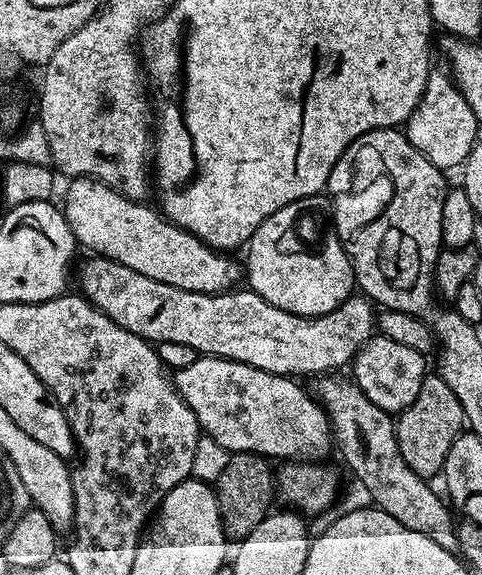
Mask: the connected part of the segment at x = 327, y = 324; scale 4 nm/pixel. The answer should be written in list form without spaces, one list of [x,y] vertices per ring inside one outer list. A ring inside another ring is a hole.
[[[91,255],[86,259],[90,260],[84,261],[82,269],[79,272],[77,269],[76,272],[76,276],[82,279],[81,295],[98,307],[105,316],[112,318],[112,322],[124,326],[124,330],[155,345],[180,342],[184,346],[192,346],[192,350],[201,355],[244,362],[248,366],[256,366],[272,374],[291,378],[303,378],[302,376],[317,378],[335,370],[342,370],[345,364],[347,367],[376,332],[375,305],[361,294],[351,295],[350,299],[344,301],[336,310],[323,316],[297,316],[288,310],[272,306],[272,302],[264,302],[260,294],[249,290],[243,292],[180,290],[180,286],[168,286],[168,282],[156,282],[156,278],[148,278],[128,266],[117,264],[115,260],[107,260],[104,256]]]

